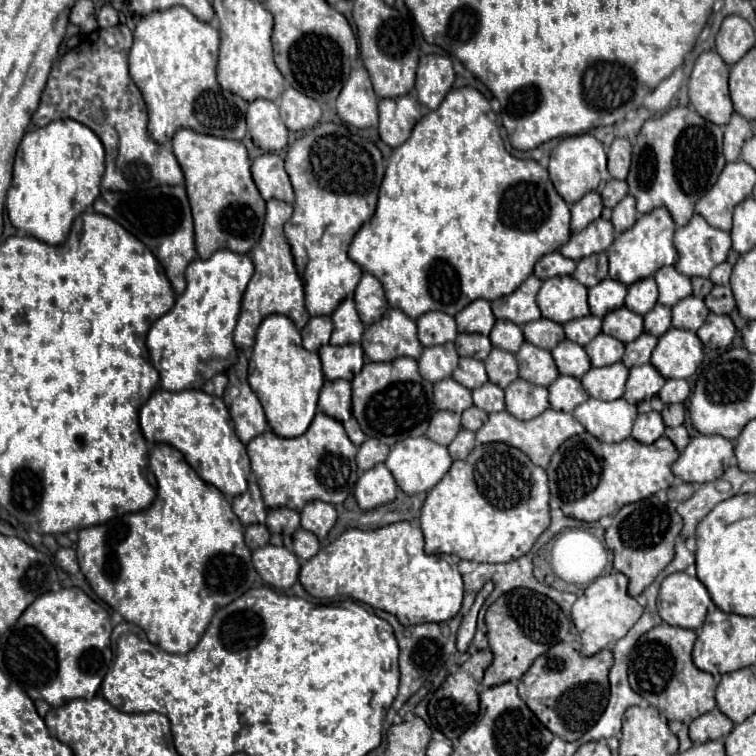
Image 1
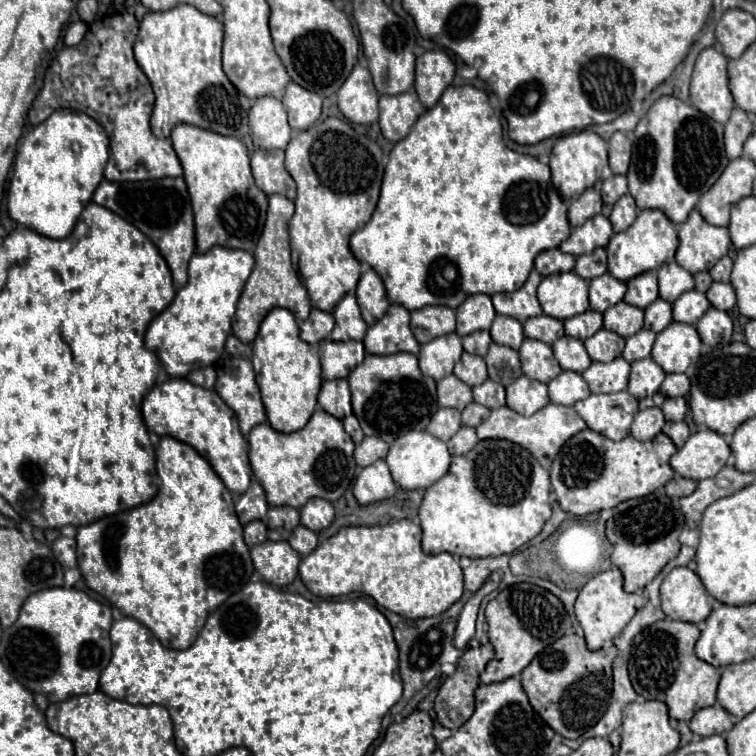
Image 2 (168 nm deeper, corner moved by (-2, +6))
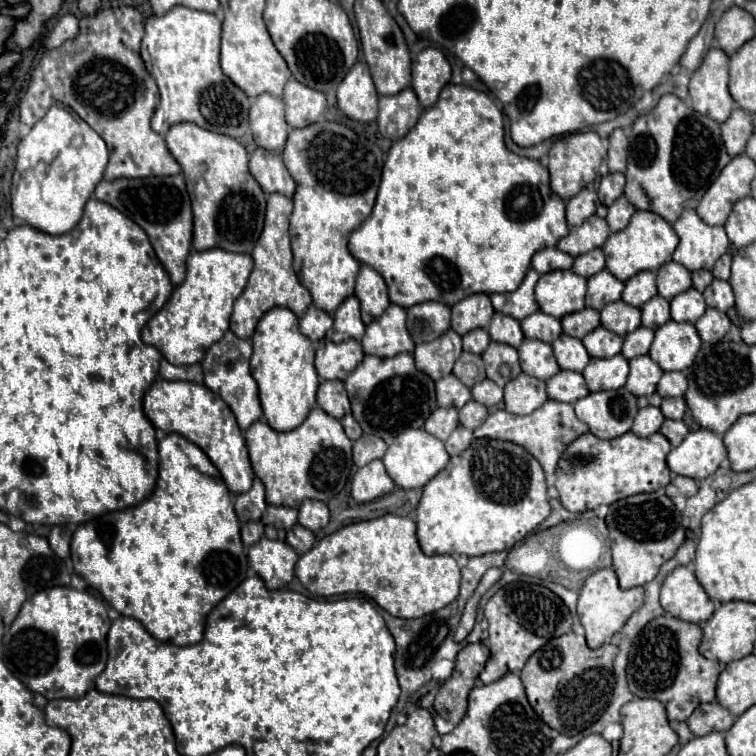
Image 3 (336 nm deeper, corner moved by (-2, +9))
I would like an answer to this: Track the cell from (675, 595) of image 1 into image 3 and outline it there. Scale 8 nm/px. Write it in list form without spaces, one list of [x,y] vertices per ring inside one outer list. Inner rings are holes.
[[[678,566],[666,576],[660,592],[660,604],[666,614],[694,624],[708,620],[714,612],[714,602],[708,598],[688,566]]]

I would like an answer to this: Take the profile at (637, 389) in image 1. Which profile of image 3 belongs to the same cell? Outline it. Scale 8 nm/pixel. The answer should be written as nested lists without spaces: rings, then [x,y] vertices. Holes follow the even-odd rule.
[[[650,356],[632,358],[626,388],[634,396],[650,396],[656,390],[656,384],[662,378],[662,374],[662,368]]]

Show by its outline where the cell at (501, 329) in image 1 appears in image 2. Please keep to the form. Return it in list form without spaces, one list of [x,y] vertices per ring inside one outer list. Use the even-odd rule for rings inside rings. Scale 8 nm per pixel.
[[[498,315],[494,319],[490,335],[492,335],[494,343],[506,345],[506,347],[512,347],[512,349],[520,349],[522,341],[524,341],[522,323],[516,321],[514,317],[506,317],[506,315]]]

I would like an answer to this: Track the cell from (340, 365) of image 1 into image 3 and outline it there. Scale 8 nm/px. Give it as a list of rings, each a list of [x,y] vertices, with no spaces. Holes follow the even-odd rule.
[[[322,338],[318,342],[318,348],[316,348],[316,370],[318,370],[318,376],[324,378],[324,380],[344,380],[364,358],[364,352],[362,352],[362,346],[358,340],[348,340],[348,342],[332,342],[332,340],[326,340]]]

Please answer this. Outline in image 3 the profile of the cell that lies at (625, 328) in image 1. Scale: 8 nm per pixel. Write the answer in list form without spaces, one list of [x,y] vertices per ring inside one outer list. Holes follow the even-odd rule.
[[[622,300],[610,302],[608,306],[604,306],[600,314],[602,314],[602,326],[620,336],[626,336],[628,332],[640,326],[640,310],[634,306],[628,306]]]

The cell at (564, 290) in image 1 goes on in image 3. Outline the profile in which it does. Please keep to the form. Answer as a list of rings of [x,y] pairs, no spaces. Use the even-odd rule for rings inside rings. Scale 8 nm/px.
[[[554,270],[542,274],[536,284],[536,302],[542,312],[554,318],[564,318],[566,314],[584,308],[586,278],[572,270]]]

